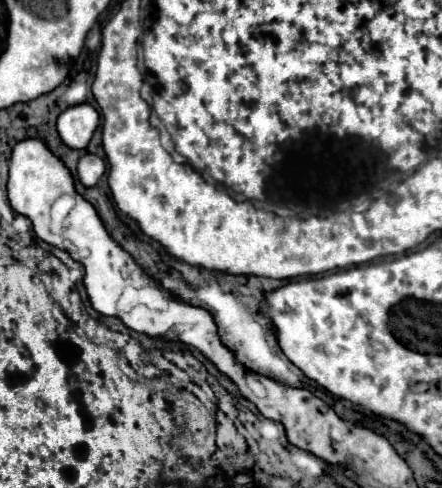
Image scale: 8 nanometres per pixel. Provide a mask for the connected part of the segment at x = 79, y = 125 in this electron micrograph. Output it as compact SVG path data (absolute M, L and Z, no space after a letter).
M81 103L65 109L57 119L57 131L71 149L85 149L99 127L99 113L93 105Z

